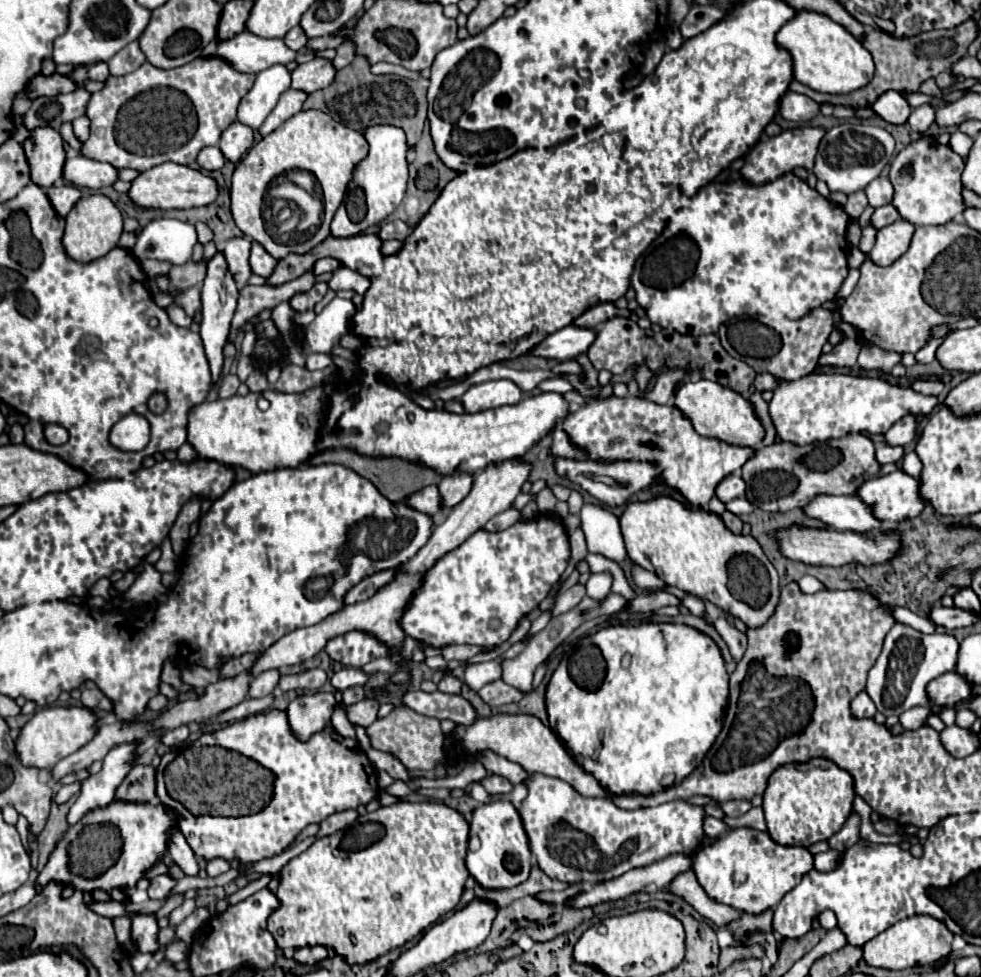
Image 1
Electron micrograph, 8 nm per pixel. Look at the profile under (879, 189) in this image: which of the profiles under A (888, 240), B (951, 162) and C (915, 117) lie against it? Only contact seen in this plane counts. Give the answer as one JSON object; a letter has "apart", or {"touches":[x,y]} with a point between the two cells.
{"A":"apart","B":{"touches":[892,187]},"C":"apart"}

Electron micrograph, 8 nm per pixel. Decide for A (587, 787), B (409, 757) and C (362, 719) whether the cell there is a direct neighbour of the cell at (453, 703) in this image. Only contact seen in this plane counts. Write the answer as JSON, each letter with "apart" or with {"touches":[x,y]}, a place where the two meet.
{"A":{"touches":[468,725]},"B":{"touches":[421,713]},"C":"apart"}

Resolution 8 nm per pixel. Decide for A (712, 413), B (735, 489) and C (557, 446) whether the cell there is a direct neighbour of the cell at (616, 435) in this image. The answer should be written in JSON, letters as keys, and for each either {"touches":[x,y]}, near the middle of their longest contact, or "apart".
{"A":{"touches":[708,436]},"B":{"touches":[722,480]},"C":{"touches":[572,443]}}

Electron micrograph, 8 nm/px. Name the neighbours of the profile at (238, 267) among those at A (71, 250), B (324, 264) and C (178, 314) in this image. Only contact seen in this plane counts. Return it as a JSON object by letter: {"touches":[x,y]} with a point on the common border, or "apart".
{"A":"apart","B":"apart","C":"apart"}

